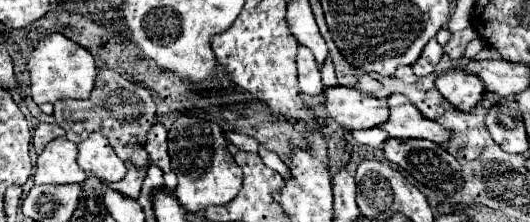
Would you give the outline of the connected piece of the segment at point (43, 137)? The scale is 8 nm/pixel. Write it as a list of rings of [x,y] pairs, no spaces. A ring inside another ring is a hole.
[[[39,124],[33,132],[33,150],[35,150],[35,154],[39,154],[45,148],[45,144],[49,144],[51,140],[55,140],[59,136],[65,136],[65,132],[57,124]]]

